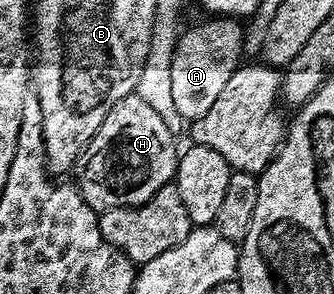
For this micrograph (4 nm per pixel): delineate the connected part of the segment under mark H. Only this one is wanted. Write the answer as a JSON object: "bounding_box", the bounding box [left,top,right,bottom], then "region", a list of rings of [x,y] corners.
{"bounding_box":[72,92,180,213],"region":[[[136,92],[129,93],[120,103],[104,115],[104,123],[100,123],[100,131],[96,131],[94,138],[86,144],[82,154],[72,170],[73,180],[76,182],[78,192],[81,193],[84,203],[98,213],[103,213],[114,207],[136,207],[148,203],[160,187],[171,184],[178,171],[180,149],[174,146],[176,133],[170,130],[160,115],[156,115],[153,107],[148,107],[144,99],[138,97]]]}

